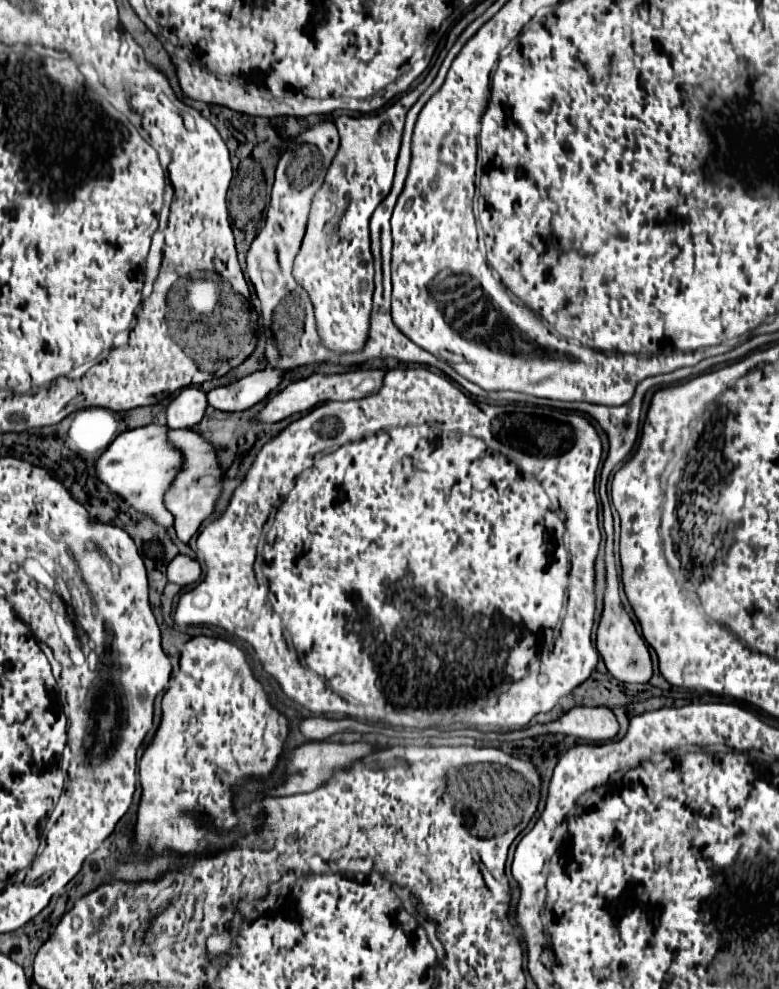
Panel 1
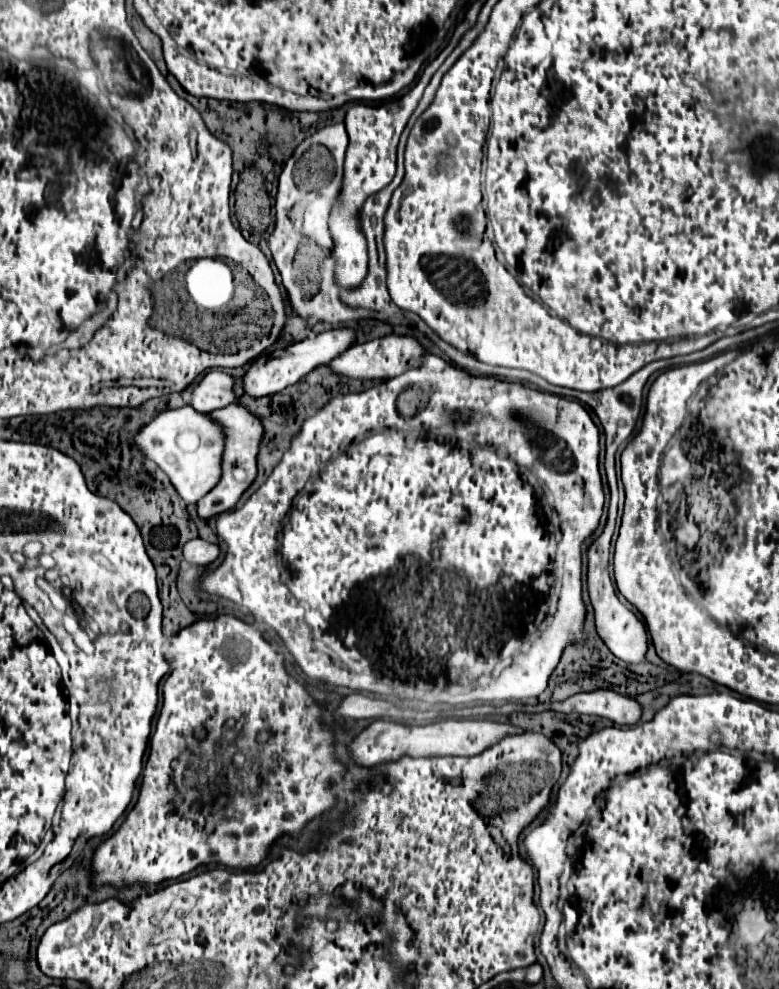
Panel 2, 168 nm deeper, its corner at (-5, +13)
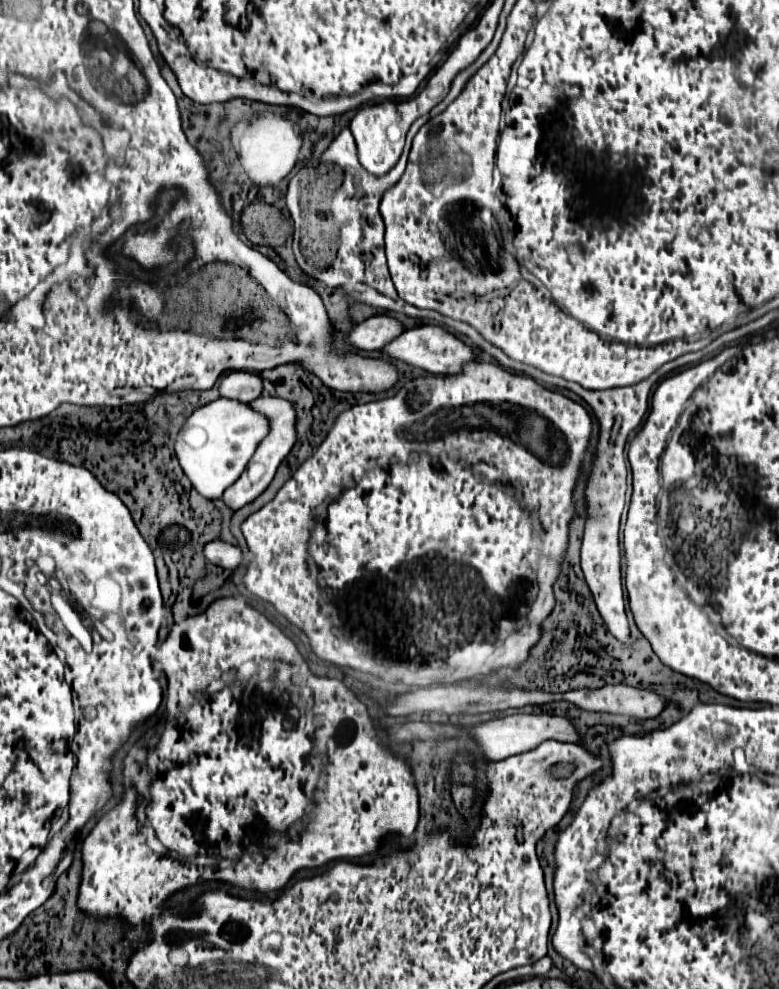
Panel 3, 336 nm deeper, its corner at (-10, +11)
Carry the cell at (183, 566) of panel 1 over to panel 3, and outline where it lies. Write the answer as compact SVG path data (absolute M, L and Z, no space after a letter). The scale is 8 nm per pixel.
M213 540L213 542L205 544L203 552L205 552L207 562L221 566L225 570L231 570L231 572L243 564L243 552L237 546L227 544L223 540Z

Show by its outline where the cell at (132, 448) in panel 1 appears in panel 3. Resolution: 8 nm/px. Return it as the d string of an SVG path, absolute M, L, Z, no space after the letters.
M219 398L197 408L181 428L175 452L183 472L189 476L195 490L209 498L217 500L245 470L259 442L269 434L269 420L263 412L255 412L251 404L243 404L239 400Z

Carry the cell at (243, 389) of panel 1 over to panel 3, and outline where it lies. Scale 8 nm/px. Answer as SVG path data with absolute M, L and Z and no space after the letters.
M379 314L379 316L371 316L365 322L357 324L349 332L347 340L359 350L381 350L387 342L401 336L403 330L405 326L395 316Z

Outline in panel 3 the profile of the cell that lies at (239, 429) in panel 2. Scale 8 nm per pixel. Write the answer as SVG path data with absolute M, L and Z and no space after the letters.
M257 398L251 402L253 408L265 408L265 414L269 416L271 420L271 430L267 434L267 438L259 444L259 448L255 450L255 456L251 458L251 462L247 464L245 472L239 476L239 480L235 484L231 484L225 494L223 494L223 502L233 508L233 510L239 510L243 508L245 504L253 502L259 494L263 494L263 490L271 484L279 464L285 460L285 456L291 452L291 448L295 446L295 440L297 440L297 432L295 432L295 408L291 402L283 400L283 398Z

